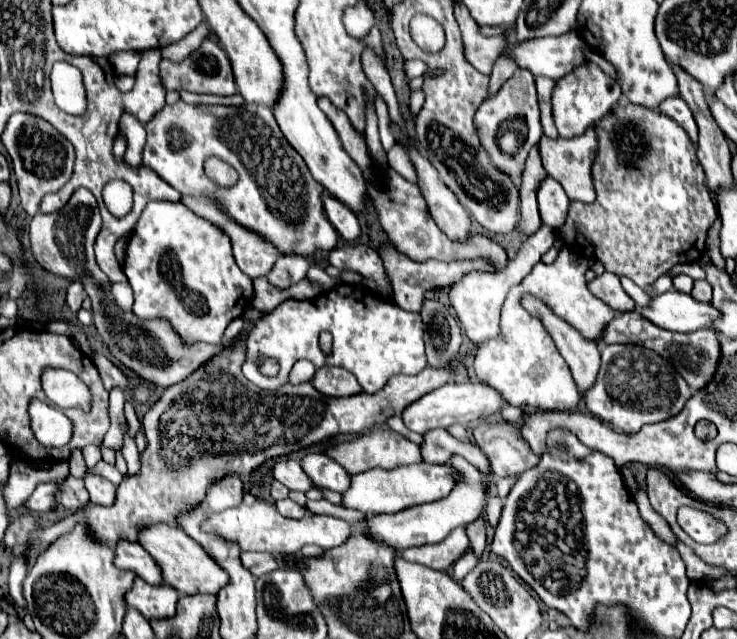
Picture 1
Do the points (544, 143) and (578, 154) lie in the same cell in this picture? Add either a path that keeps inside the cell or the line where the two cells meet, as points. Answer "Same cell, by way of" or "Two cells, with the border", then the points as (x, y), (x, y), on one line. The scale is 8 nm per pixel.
Same cell, by way of (576, 150)

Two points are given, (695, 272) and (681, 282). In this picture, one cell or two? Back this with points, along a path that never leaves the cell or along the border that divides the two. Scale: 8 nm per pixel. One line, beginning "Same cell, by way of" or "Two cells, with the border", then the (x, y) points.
Two cells, with the border (672, 277), (677, 276), (677, 274), (688, 274), (689, 276), (691, 276), (691, 278), (693, 278), (693, 280), (696, 281)

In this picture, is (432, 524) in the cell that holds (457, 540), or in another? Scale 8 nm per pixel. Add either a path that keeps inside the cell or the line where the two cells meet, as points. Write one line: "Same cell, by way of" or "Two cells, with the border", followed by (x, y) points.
Two cells, with the border (402, 555), (402, 553), (407, 548), (442, 542), (455, 528), (458, 528), (462, 525), (467, 527)

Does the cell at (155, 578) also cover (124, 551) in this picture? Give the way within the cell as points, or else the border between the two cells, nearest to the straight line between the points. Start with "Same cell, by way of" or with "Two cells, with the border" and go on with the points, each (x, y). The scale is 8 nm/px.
Same cell, by way of (130, 560)

